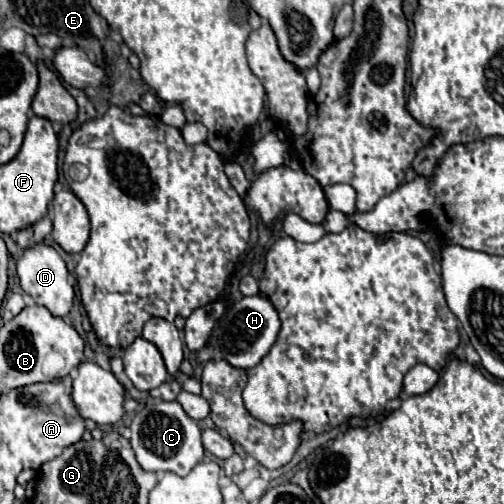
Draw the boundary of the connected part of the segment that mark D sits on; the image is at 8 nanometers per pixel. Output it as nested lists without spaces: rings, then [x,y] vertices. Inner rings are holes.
[[[34,245],[26,249],[18,261],[18,277],[22,289],[42,307],[46,307],[54,317],[66,317],[72,309],[74,301],[74,287],[68,281],[68,269],[62,257],[56,253],[54,247],[50,245]]]

